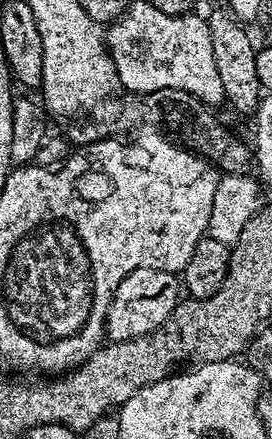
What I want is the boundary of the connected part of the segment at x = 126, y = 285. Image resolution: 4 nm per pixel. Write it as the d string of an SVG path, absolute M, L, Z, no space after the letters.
M140 267L127 273L127 277L123 277L123 281L119 281L115 289L105 318L106 336L112 342L122 343L159 329L159 325L163 325L163 321L171 317L182 295L183 287L178 276L163 267Z

